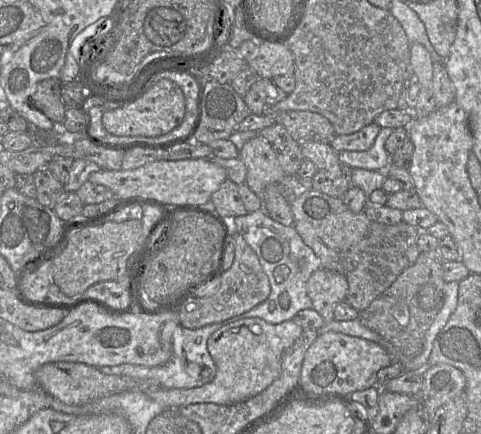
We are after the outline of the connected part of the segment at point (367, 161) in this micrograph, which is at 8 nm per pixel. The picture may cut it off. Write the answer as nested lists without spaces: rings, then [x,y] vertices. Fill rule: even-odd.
[[[380,128],[373,145],[366,151],[339,152],[340,164],[351,168],[385,171],[390,164],[390,155],[385,149],[385,142],[392,132],[392,128]]]

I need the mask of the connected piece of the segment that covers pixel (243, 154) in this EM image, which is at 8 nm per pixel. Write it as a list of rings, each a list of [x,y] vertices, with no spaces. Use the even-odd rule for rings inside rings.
[[[259,134],[243,145],[239,151],[239,158],[246,168],[245,183],[261,200],[266,186],[278,184],[286,175],[278,162],[272,144]]]

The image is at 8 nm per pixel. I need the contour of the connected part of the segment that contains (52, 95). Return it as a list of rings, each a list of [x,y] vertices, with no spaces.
[[[48,78],[40,81],[31,96],[32,106],[44,113],[56,125],[64,121],[66,107],[61,99],[61,81]]]

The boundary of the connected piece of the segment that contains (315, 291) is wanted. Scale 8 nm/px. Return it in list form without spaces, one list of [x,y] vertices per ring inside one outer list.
[[[323,267],[313,272],[307,282],[312,308],[323,317],[325,323],[334,320],[334,307],[345,301],[347,292],[346,274]]]

